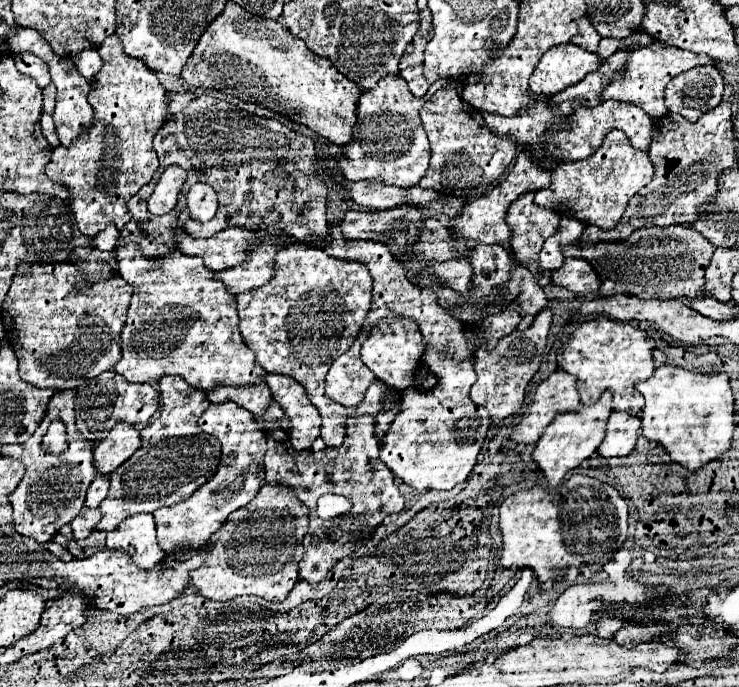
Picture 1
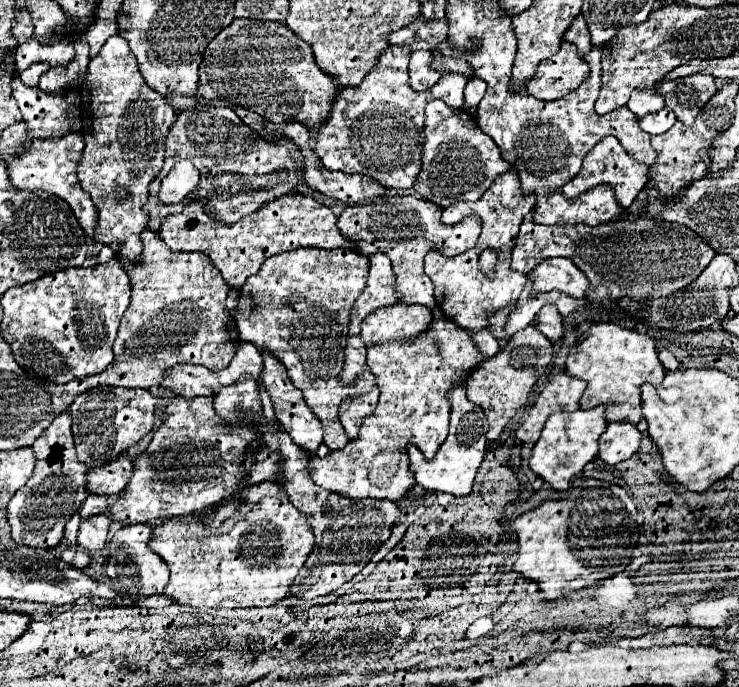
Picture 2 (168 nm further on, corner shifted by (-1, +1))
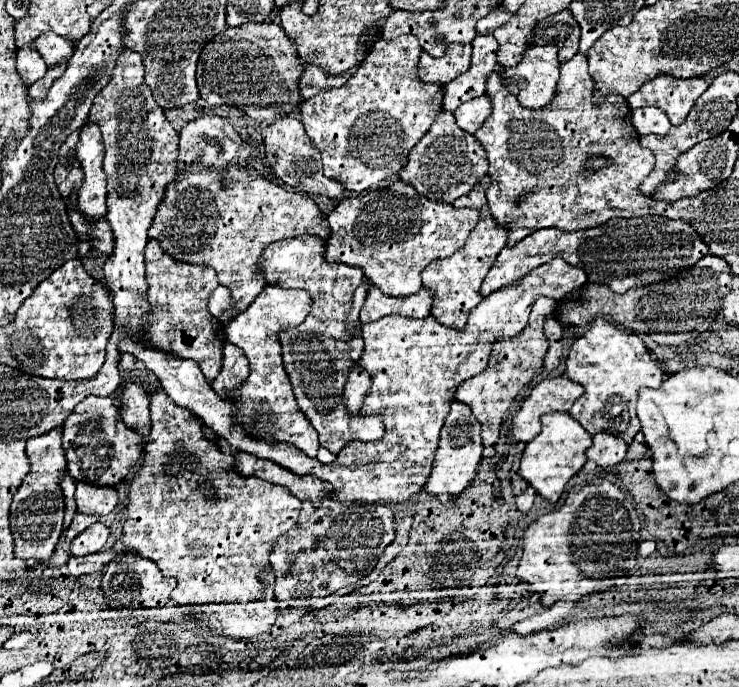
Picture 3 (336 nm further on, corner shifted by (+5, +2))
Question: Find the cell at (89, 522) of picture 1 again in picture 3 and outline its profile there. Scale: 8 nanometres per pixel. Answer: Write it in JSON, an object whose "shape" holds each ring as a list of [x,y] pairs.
{"shape":[[[101,522],[91,524],[85,532],[81,532],[73,542],[71,542],[71,554],[73,556],[87,556],[99,552],[109,538],[109,528]]]}

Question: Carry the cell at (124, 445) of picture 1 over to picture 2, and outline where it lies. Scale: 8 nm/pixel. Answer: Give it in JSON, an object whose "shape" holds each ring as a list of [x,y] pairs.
{"shape":[[[123,453],[119,459],[105,463],[103,467],[91,467],[87,473],[87,489],[99,495],[117,495],[125,489],[133,473],[133,459]]]}

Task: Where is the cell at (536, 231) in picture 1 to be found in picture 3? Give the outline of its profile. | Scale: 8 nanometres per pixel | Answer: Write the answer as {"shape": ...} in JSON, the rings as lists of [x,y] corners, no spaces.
{"shape":[[[643,216],[631,220],[613,218],[605,222],[605,226],[567,234],[557,228],[543,228],[529,234],[529,238],[523,238],[513,248],[501,250],[493,268],[481,284],[481,296],[487,298],[499,288],[519,282],[521,278],[525,278],[525,274],[529,274],[541,264],[547,264],[553,258],[563,258],[567,264],[583,268],[589,276],[589,282],[601,282],[611,286],[615,292],[625,294],[627,290],[637,288],[641,284],[645,286],[671,278],[671,274],[679,274],[681,270],[693,266],[707,254],[707,244],[693,230],[693,226],[689,226],[689,222],[667,220],[661,216]]]}

